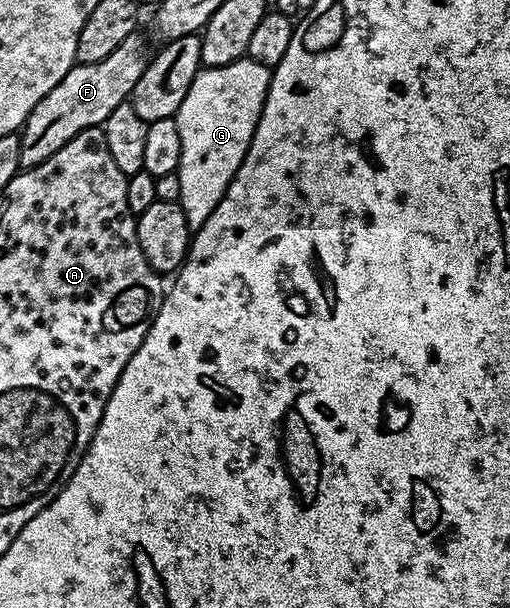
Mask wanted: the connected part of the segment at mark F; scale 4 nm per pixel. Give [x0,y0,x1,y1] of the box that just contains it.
[19,33,149,168]

